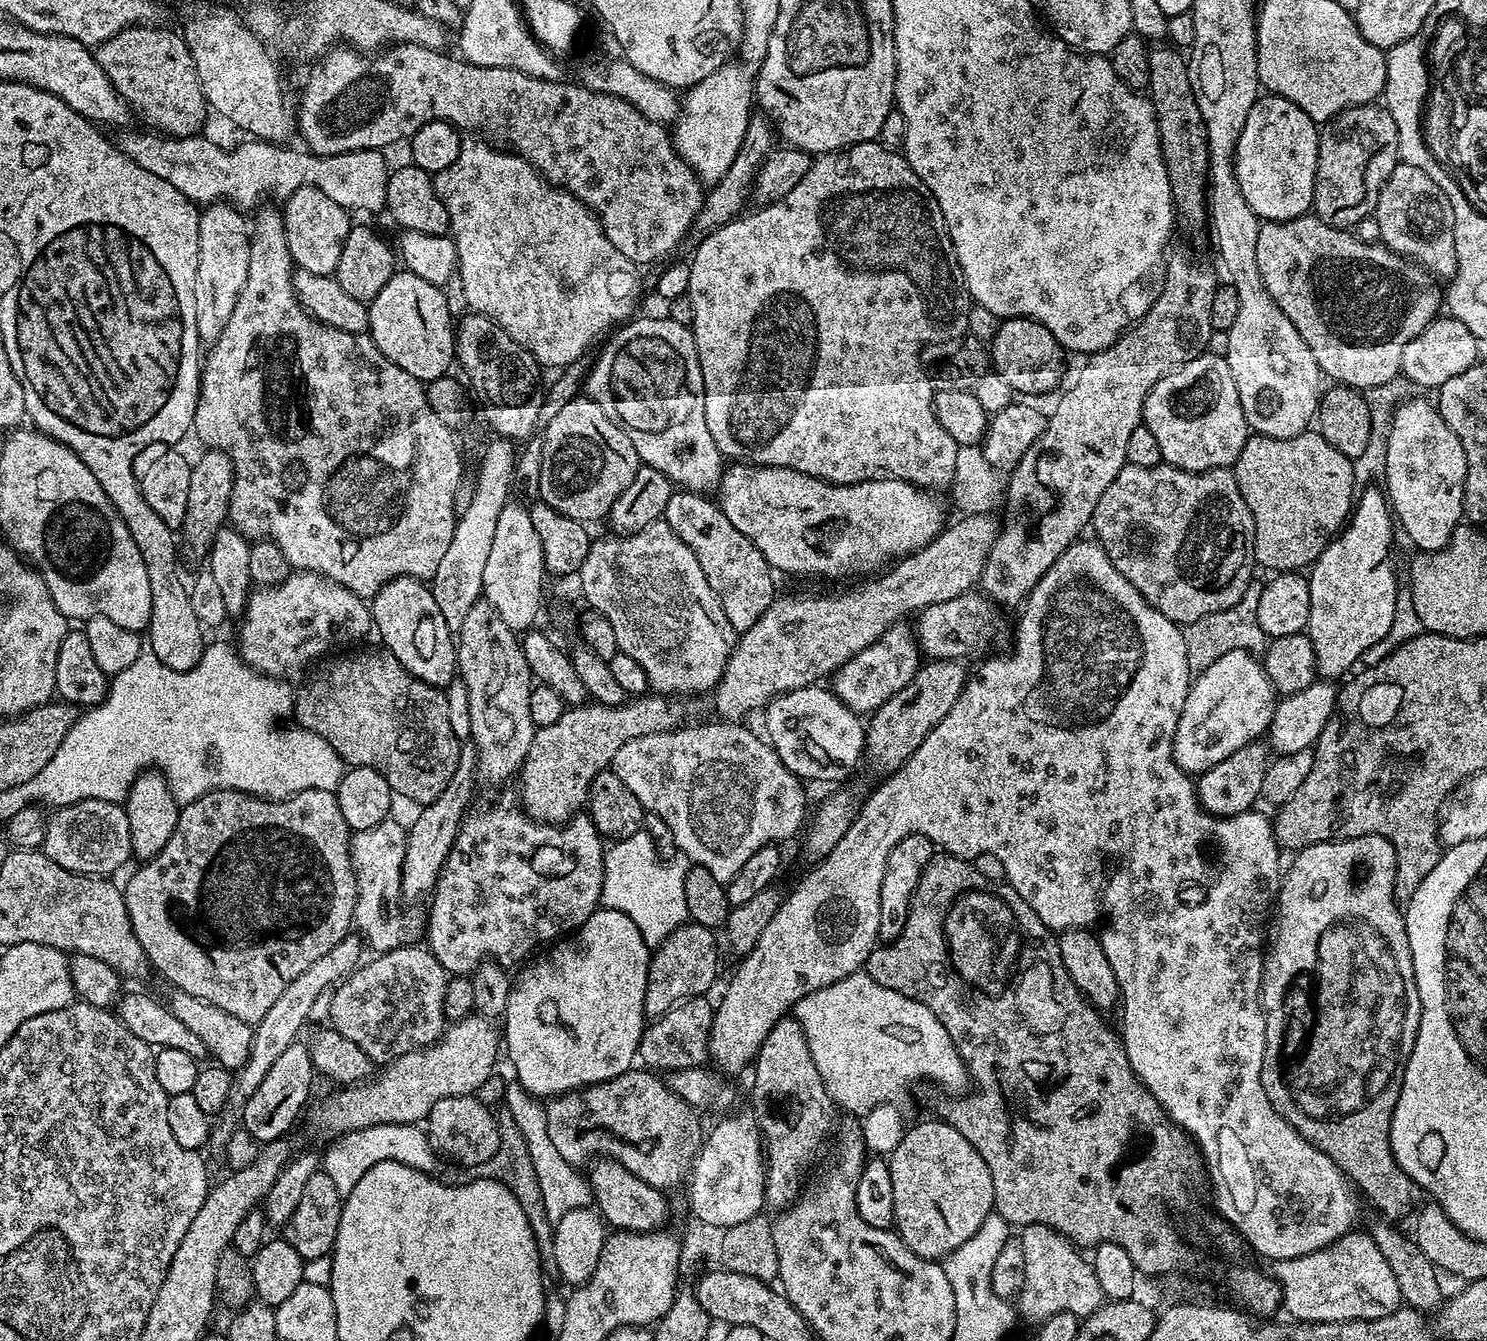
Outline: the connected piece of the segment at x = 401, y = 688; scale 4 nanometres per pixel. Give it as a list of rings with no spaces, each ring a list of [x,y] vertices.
[[[379,651],[360,652],[357,656],[340,656],[337,660],[325,659],[317,663],[307,673],[308,681],[300,689],[295,689],[294,720],[301,728],[330,742],[345,765],[354,768],[370,766],[386,778],[393,792],[406,794],[426,805],[442,794],[458,765],[461,741],[457,740],[454,730],[450,730],[448,697],[441,689],[410,675],[392,652]]]

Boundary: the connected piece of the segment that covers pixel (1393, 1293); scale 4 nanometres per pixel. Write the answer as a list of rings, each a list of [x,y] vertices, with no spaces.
[[[1353,1230],[1330,1246],[1319,1248],[1298,1258],[1278,1260],[1271,1265],[1271,1275],[1280,1286],[1283,1311],[1288,1311],[1293,1321],[1325,1324],[1326,1322],[1342,1322],[1343,1320],[1373,1320],[1386,1318],[1398,1307],[1398,1293],[1394,1274],[1390,1266],[1380,1256],[1378,1246],[1372,1241],[1371,1235]]]

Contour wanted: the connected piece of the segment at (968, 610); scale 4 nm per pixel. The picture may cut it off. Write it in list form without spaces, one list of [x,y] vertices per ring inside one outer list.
[[[969,590],[950,602],[929,604],[919,613],[920,621],[915,621],[920,651],[934,660],[959,660],[964,656],[976,656],[992,644],[992,639],[1000,632],[1000,624],[992,613],[993,601],[976,590]]]

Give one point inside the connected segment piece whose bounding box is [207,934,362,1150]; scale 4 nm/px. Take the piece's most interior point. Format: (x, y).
(284, 1020)

